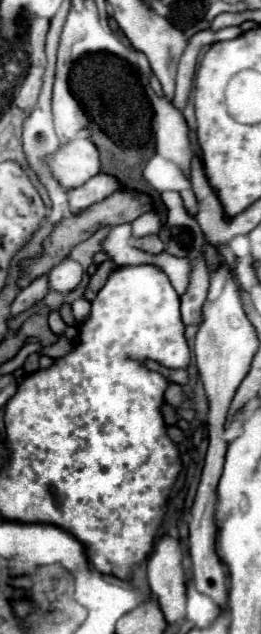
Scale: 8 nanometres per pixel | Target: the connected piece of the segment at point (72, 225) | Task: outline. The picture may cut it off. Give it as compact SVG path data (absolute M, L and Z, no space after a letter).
M118 189L116 193L112 193L110 197L106 197L104 201L88 207L86 213L64 217L62 223L50 235L50 239L44 243L44 255L40 259L32 259L32 261L26 261L24 263L24 277L20 279L20 287L30 285L36 277L48 273L52 267L56 267L58 263L62 263L70 255L70 251L72 251L74 245L78 245L84 239L88 239L100 227L106 227L106 225L114 227L114 225L122 225L122 223L132 223L136 217L140 217L142 213L146 213L150 209L152 209L152 203L150 203L150 197L148 195L138 193L138 191L130 191L130 189Z

